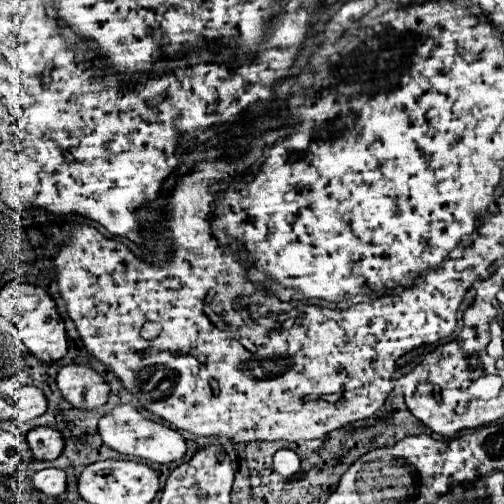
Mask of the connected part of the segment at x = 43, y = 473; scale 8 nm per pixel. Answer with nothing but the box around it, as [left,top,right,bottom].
[32,468,66,496]

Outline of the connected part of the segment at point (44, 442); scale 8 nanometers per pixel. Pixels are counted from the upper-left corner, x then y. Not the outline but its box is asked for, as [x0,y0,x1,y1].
[28,426,64,462]

